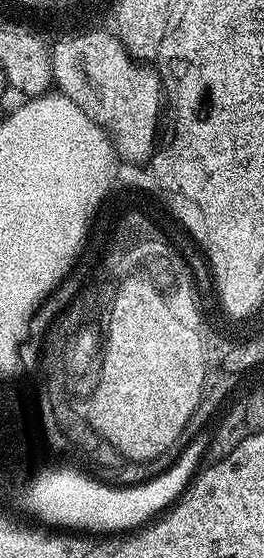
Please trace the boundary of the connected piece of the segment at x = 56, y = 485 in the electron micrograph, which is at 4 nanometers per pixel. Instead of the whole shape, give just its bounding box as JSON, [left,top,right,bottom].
[21,439,205,535]

